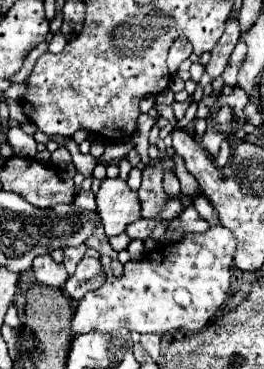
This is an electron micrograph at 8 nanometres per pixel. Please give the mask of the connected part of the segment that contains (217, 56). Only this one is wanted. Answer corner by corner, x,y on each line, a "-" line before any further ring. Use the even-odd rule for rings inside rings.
231,17
227,19
227,25
225,25
225,33
223,37
217,41
215,49
211,51
211,61
207,63
207,73
209,75
221,75
223,69
227,67
227,61
229,61
229,55
233,51
233,47
237,45
239,41
239,35
241,35
241,29
239,29
239,17

